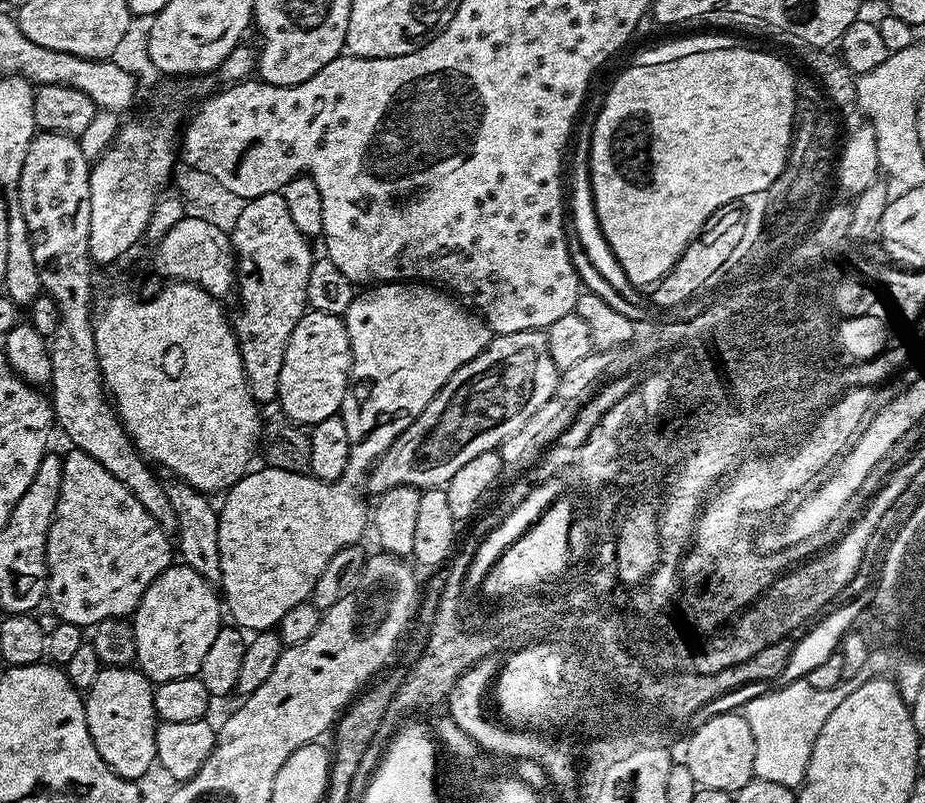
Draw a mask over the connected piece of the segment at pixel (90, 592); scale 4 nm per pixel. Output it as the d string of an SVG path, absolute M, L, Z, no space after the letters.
M72 448L69 453L69 456L63 457L60 497L48 528L47 603L66 624L95 626L104 620L131 617L140 605L144 591L173 563L174 548L168 545L169 533L148 513L146 506L134 498L131 490L122 486L122 482L106 470L106 466L90 458L90 454L80 448Z

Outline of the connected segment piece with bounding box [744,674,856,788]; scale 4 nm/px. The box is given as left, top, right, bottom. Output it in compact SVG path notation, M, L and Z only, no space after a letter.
M851 674L843 678L838 686L828 690L816 690L803 678L752 699L744 709L744 715L754 734L753 775L757 779L778 782L781 787L799 787L822 726L855 687L856 681Z

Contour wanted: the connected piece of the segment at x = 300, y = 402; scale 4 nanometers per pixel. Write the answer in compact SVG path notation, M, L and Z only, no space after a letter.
M305 311L304 317L294 326L290 342L286 346L286 358L282 362L282 378L278 404L284 407L283 415L301 425L311 426L337 415L344 408L344 396L350 391L352 374L352 343L343 319L334 314Z

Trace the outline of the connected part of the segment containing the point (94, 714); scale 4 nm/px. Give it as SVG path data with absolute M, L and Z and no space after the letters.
M136 666L101 667L94 686L87 689L84 713L90 738L106 766L122 778L139 781L157 763L155 732L158 725L152 693L154 685Z

